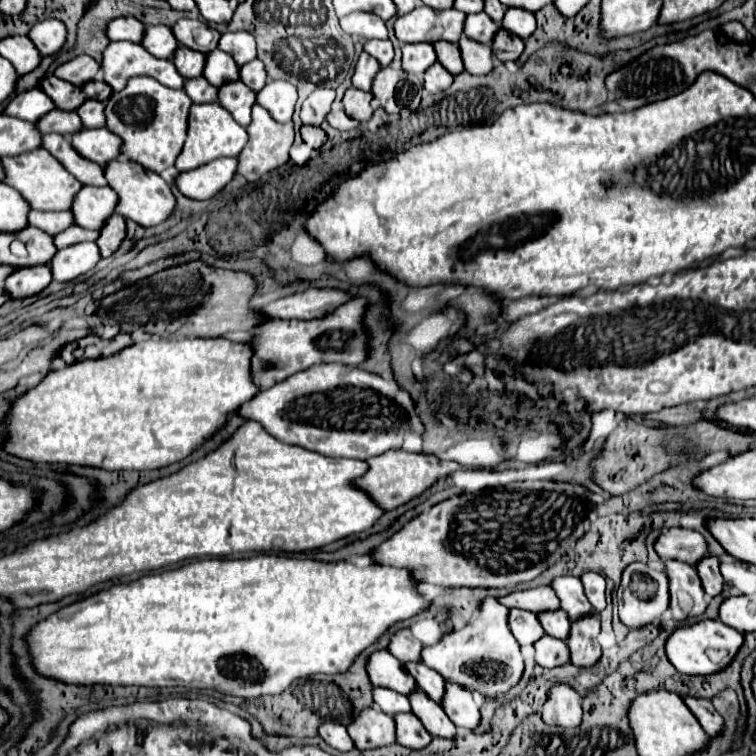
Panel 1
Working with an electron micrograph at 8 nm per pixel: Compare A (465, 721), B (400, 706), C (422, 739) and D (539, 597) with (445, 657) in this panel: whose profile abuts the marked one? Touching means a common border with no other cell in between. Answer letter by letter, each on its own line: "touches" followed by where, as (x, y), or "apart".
A: touches (459, 685)
B: apart
C: apart
D: touches (503, 604)

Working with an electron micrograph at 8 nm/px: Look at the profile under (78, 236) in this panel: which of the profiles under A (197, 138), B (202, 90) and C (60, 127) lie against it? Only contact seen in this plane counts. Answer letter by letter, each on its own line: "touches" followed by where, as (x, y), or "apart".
A: apart
B: apart
C: apart

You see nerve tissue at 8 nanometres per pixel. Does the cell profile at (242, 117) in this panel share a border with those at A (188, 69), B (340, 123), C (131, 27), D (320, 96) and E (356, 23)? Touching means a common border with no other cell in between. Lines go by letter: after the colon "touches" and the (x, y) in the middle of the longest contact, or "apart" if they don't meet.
A: apart
B: apart
C: apart
D: apart
E: apart

